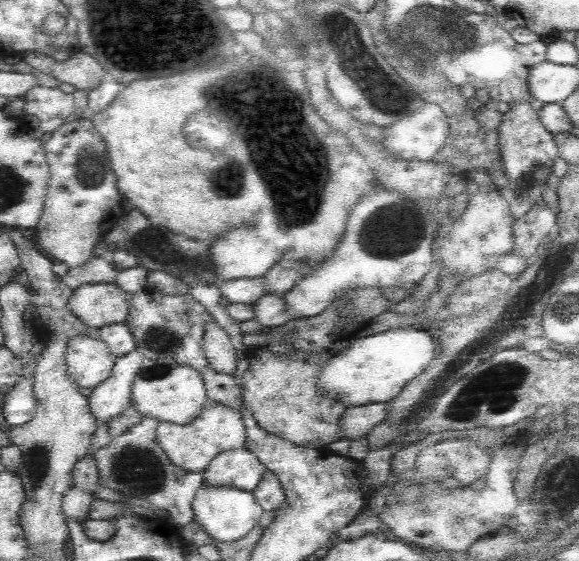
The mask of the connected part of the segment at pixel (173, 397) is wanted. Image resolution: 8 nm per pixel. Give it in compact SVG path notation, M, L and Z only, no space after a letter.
M145 358L133 379L130 400L132 408L142 417L152 417L160 422L185 425L201 413L203 404L208 399L205 382L196 369L188 365L172 363L169 359Z

